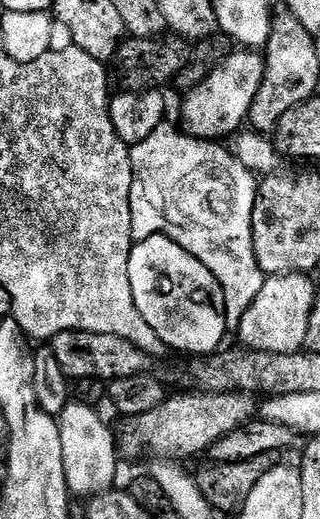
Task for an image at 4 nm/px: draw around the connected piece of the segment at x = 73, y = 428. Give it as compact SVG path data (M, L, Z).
M68 402L67 408L57 416L59 436L57 442L61 449L61 461L65 469L67 490L84 501L110 492L115 483L115 439L111 431L103 427L99 431L99 415L83 403Z

